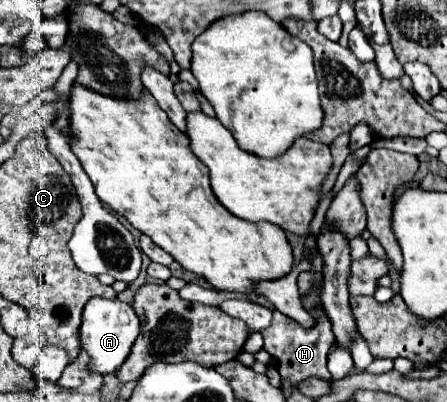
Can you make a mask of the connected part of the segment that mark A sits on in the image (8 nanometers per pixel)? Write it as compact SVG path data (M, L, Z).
M92 297L92 301L88 301L88 305L84 307L80 339L82 339L82 347L90 355L90 367L94 371L102 375L118 371L118 367L130 355L138 335L140 335L140 319L136 317L136 311L132 309L130 303L124 303L118 297L114 299Z

